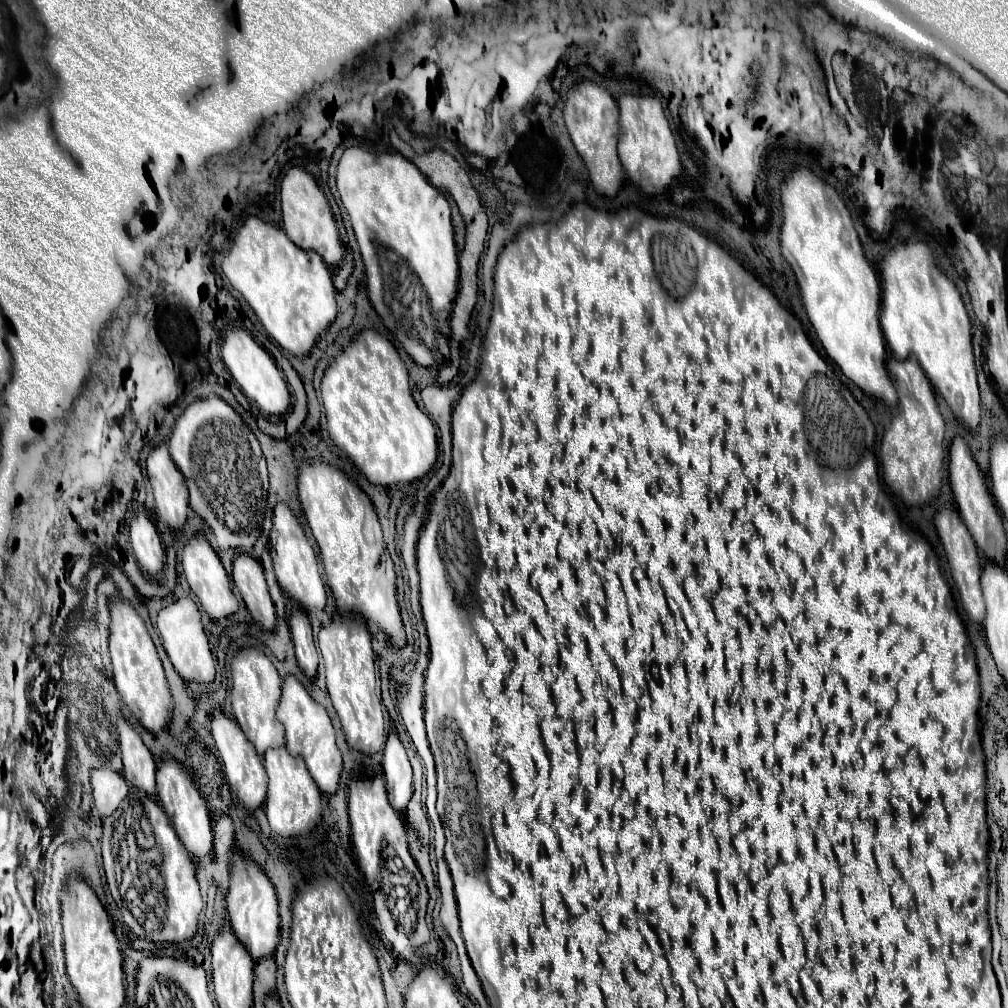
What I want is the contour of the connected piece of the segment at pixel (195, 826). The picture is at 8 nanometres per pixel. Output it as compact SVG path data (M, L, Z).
M173 758L163 760L163 764L157 770L157 798L159 798L165 814L173 822L173 828L175 828L179 840L183 842L185 850L189 852L189 856L195 862L201 862L203 858L211 858L213 856L213 830L211 830L207 802L201 798L201 794L193 786L191 776Z

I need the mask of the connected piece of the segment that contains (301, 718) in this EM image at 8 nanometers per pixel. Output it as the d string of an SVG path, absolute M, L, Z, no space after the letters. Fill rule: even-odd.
M287 676L283 680L283 694L277 706L277 718L285 726L287 732L287 748L291 756L301 756L307 764L309 774L323 794L335 794L339 786L341 774L341 752L335 744L335 730L323 706L319 706L303 688L303 684L295 676Z

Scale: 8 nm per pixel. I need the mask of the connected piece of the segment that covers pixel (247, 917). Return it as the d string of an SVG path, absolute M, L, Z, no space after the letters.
M241 854L233 856L231 886L227 894L227 912L229 912L233 934L237 936L237 940L241 940L241 944L245 944L247 952L255 960L275 952L279 944L279 908L277 908L275 888L265 876L265 872L255 862L243 858Z

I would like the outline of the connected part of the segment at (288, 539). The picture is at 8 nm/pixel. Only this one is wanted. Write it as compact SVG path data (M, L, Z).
M283 502L275 506L269 544L271 544L271 558L273 558L275 576L279 580L279 586L287 592L287 596L291 600L299 602L299 606L305 612L323 610L327 596L325 596L325 586L323 586L321 574L319 574L319 564L317 564L315 550L309 544L309 540L305 538L305 532L301 528L299 520L293 516L293 512L289 510L289 506L283 504Z

